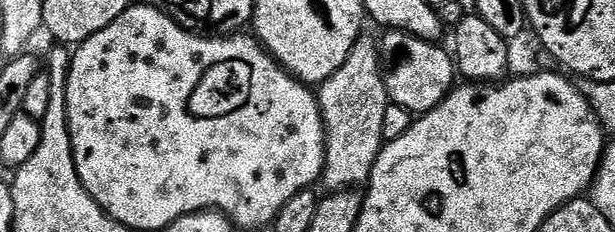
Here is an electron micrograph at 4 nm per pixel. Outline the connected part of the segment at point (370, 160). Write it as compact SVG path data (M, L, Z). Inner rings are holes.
M363 34L352 45L344 65L321 83L316 91L318 104L322 110L322 120L326 126L326 164L322 170L321 182L327 183L331 192L358 189L369 180L376 165L376 157L382 151L384 140L384 113L390 106L390 94L386 91L386 77L382 70L382 52L377 38Z

